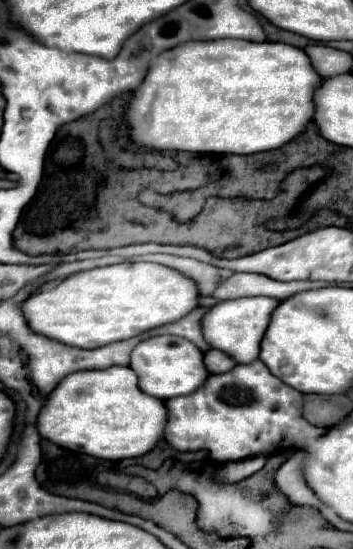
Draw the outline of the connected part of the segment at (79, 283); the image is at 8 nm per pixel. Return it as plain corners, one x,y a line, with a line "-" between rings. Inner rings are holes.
118,263
90,271
80,271
66,277
64,281
54,279
44,283
26,299
26,303
22,303
22,313
26,315
26,323
30,325
30,329
34,329
34,333
46,335
64,345
94,349
94,345
106,345
110,341
130,339
140,335
142,331
178,321
198,305
196,299
198,299
198,289
194,281
170,267
156,263

